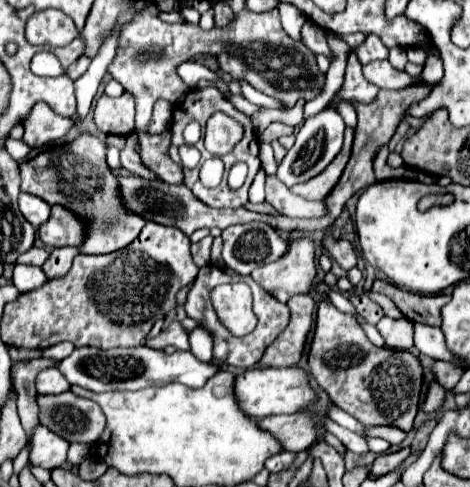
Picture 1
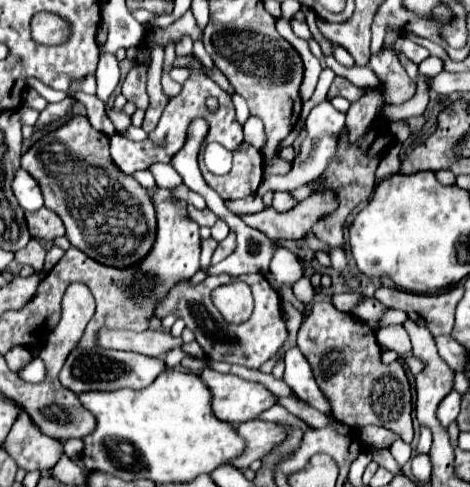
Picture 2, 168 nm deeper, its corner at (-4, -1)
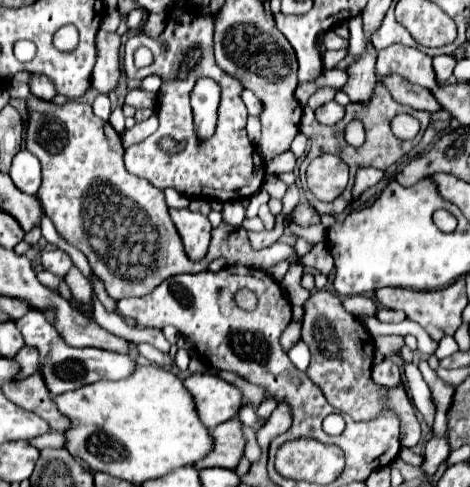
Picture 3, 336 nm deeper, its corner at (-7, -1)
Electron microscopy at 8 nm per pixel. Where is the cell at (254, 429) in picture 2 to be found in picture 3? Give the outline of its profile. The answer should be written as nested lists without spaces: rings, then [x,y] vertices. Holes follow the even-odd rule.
[[[237,418],[227,420],[223,424],[219,424],[217,428],[211,430],[211,438],[215,442],[211,454],[207,454],[207,458],[201,458],[199,462],[195,462],[197,470],[203,468],[213,468],[213,466],[221,466],[221,468],[235,468],[237,462],[243,456],[243,448],[245,448],[245,440],[241,434],[241,422]]]

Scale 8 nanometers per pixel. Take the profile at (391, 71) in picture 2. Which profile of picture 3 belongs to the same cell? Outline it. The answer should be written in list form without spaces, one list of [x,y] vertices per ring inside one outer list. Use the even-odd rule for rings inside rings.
[[[389,76],[389,78],[383,78],[383,84],[387,86],[387,90],[391,92],[391,96],[399,102],[399,104],[405,104],[405,106],[411,106],[415,110],[425,110],[425,112],[439,112],[441,106],[439,102],[435,100],[435,96],[421,88],[421,86],[415,86],[415,84],[409,84],[407,80],[403,78],[397,78],[397,76]]]

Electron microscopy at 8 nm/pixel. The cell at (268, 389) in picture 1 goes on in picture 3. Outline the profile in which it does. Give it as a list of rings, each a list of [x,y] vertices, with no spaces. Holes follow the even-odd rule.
[[[191,374],[183,380],[183,386],[187,386],[187,392],[195,398],[199,420],[209,430],[235,418],[243,404],[241,390],[213,374]]]

